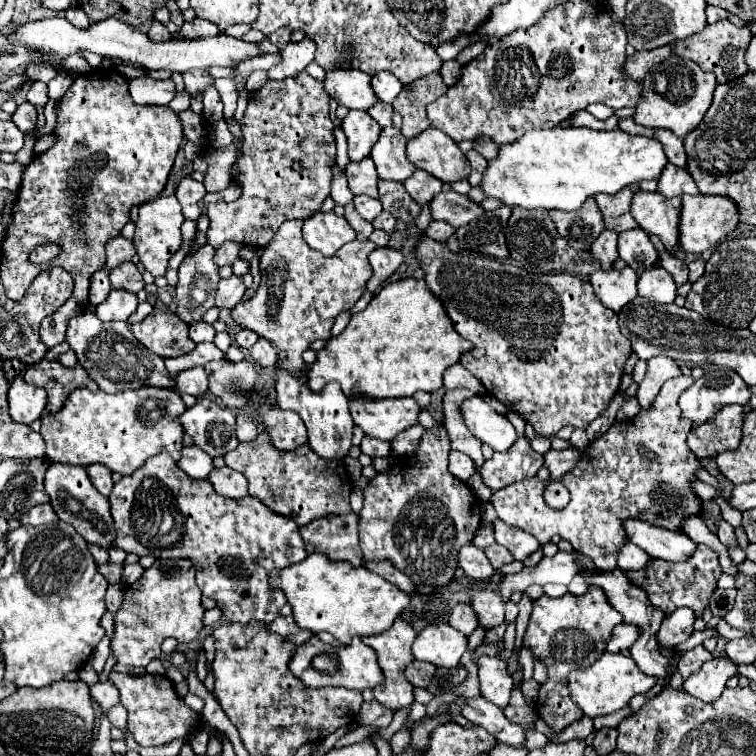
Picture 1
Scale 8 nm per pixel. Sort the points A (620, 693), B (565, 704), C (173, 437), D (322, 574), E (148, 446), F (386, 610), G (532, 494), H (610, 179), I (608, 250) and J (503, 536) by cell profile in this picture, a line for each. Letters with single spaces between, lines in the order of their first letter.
A
B
C E
D F
G
H
I
J

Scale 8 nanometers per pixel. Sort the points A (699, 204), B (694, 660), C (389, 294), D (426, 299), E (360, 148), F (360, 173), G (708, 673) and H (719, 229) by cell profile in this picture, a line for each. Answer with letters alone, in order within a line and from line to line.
A H
B
C D
E
F
G

